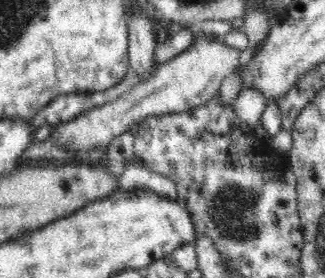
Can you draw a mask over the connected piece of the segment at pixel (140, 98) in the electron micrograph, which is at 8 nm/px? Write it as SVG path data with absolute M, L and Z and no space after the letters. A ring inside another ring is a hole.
M200 35L189 49L159 64L152 78L136 84L126 94L105 100L102 106L91 106L87 113L55 124L50 135L74 155L94 147L106 148L113 138L148 116L184 112L213 99L219 93L222 81L240 66L240 50L228 46L222 38Z

